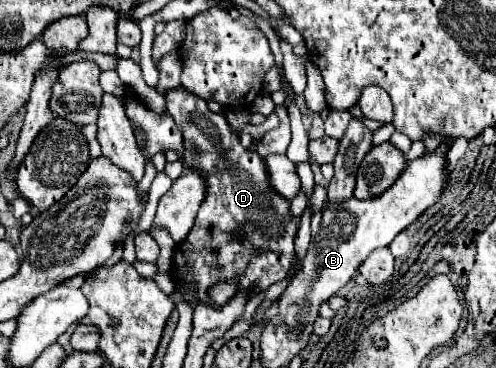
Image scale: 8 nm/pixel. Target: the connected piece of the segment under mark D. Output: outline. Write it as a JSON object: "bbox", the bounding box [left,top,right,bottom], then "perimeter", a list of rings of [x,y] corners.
{"bbox":[165,86,301,310],"perimeter":[[[181,86],[167,92],[165,100],[167,100],[167,112],[173,116],[173,120],[177,122],[183,134],[183,166],[201,174],[201,178],[205,178],[205,188],[207,188],[205,202],[201,204],[197,212],[197,222],[193,224],[193,230],[189,230],[187,238],[179,242],[175,248],[173,258],[179,258],[179,260],[173,268],[173,274],[185,286],[195,288],[195,296],[199,302],[205,302],[205,306],[215,310],[221,310],[221,308],[213,304],[209,288],[217,282],[237,282],[239,290],[251,290],[247,294],[247,298],[251,300],[259,292],[267,290],[271,284],[287,278],[291,270],[291,262],[295,258],[293,242],[295,242],[301,218],[291,214],[291,202],[287,198],[281,198],[281,194],[279,196],[275,194],[269,182],[269,174],[267,174],[267,166],[263,158],[241,144],[239,134],[231,130],[223,114],[211,112],[203,98],[189,94]]]}

